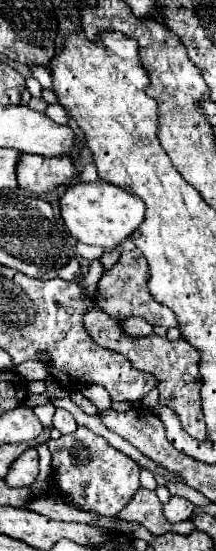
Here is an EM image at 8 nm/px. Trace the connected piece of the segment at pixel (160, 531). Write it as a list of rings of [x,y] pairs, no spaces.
[[[139,487],[137,493],[131,497],[129,505],[125,505],[119,515],[119,521],[127,521],[127,523],[137,523],[143,525],[147,531],[151,531],[153,535],[165,535],[165,533],[181,533],[181,535],[189,535],[189,531],[195,529],[191,519],[185,519],[181,523],[169,523],[163,513],[161,513],[161,501],[155,495],[155,491],[149,491],[145,487]]]

